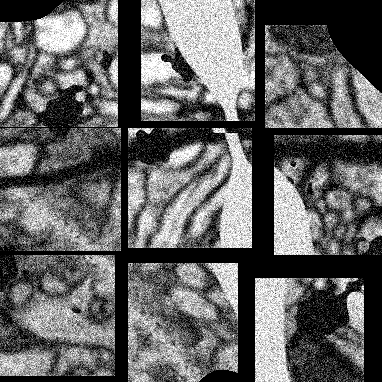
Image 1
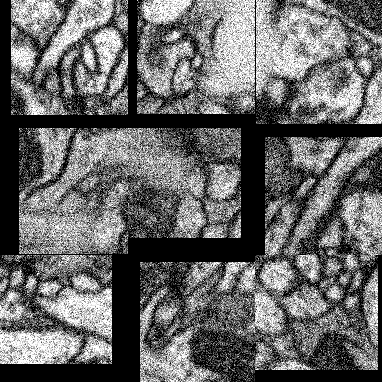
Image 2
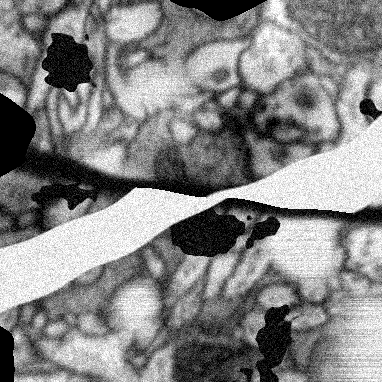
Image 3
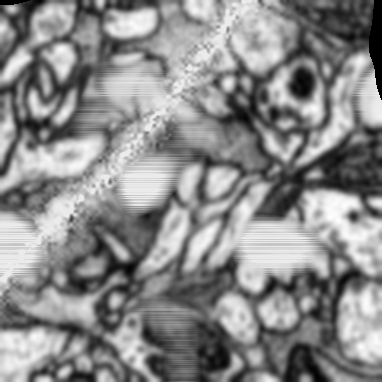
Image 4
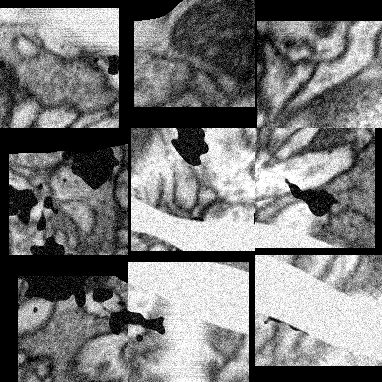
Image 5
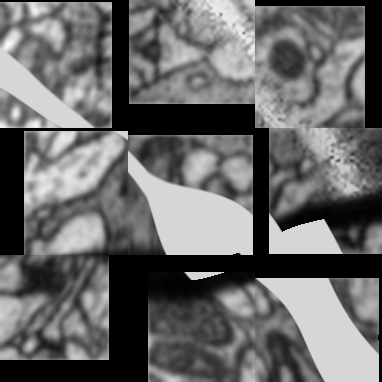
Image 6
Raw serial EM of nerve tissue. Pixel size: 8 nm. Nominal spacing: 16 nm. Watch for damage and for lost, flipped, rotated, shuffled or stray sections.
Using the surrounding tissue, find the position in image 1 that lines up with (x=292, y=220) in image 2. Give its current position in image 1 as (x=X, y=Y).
(x=224, y=176)

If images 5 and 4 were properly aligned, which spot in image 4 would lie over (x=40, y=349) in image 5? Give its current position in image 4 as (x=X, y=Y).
(x=155, y=49)

